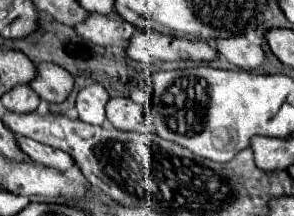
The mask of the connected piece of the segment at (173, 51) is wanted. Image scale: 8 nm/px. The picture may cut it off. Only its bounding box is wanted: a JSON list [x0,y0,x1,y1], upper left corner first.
[126,31,218,63]

